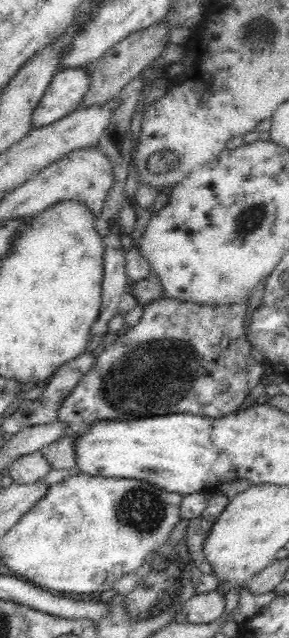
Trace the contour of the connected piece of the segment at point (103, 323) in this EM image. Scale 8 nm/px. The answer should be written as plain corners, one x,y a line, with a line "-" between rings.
126,246
121,249
105,249
100,311
90,325
89,340
106,334
108,322
117,314
117,305
122,294
129,290
131,283
125,272
125,253

